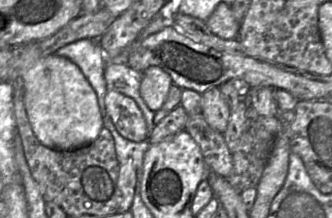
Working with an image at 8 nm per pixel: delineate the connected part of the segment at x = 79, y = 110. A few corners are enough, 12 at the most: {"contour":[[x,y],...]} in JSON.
{"contour":[[51,54],[21,81],[43,145],[68,151],[104,127],[75,63]]}

